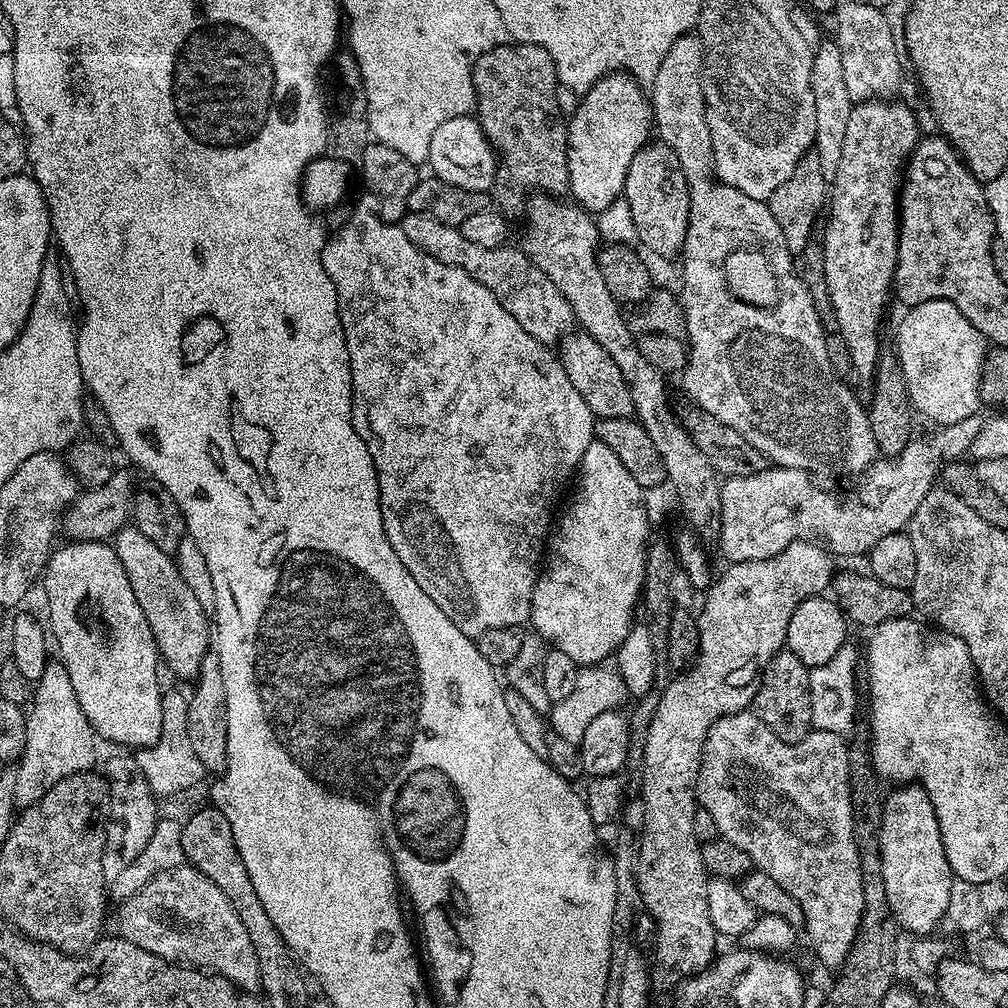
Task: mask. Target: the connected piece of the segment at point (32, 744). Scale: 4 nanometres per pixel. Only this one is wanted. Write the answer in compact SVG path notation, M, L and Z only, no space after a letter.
M48 662L40 680L35 681L26 715L26 746L14 768L14 798L21 809L38 802L38 798L42 798L50 786L58 786L62 778L89 771L95 765L92 763L96 760L98 745L97 734L86 714L82 714L82 706L78 706L74 686L70 686L70 674L66 674L64 665L59 662Z

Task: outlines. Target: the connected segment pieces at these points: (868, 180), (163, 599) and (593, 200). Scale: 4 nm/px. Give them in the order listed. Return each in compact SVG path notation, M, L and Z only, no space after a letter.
M885 98L882 100L862 100L856 103L853 103L852 109L850 110L850 119L846 125L846 134L844 135L844 139L842 141L842 155L838 158L838 170L835 172L833 176L830 178L830 203L826 208L826 220L828 216L828 229L824 232L824 240L822 239L822 251L824 254L824 269L826 270L826 290L830 290L830 306L834 310L834 318L838 322L838 332L840 333L840 337L842 338L842 342L846 342L846 350L850 352L850 362L852 363L852 376L855 379L866 380L866 382L871 381L873 376L876 373L876 366L880 361L880 357L882 355L882 349L880 349L880 323L884 320L884 307L888 304L888 296L890 300L890 293L894 288L894 281L896 279L896 258L898 256L898 238L900 237L900 213L898 211L898 189L902 184L902 169L905 167L906 161L909 156L912 155L912 151L916 148L917 144L920 143L922 139L922 131L920 132L920 124L916 121L916 116L911 112L910 109L907 108L904 104L899 104L899 99L896 98Z
M125 526L114 537L116 549L115 563L126 570L126 578L130 578L130 586L138 598L138 606L142 606L142 614L146 614L146 622L153 631L156 648L160 652L161 661L176 676L191 681L200 673L204 655L210 651L208 644L209 613L194 598L190 586L182 582L182 574L178 574L175 559L169 553L158 550L146 534L139 532L134 526Z
M610 72L589 92L579 97L576 111L568 120L568 192L585 212L598 214L624 194L624 183L630 162L641 147L649 143L648 131L654 128L652 105L645 89L627 72Z

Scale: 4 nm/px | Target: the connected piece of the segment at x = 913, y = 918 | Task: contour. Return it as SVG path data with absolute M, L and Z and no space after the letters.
M913 782L891 789L893 792L883 797L884 813L880 831L880 857L882 858L882 882L886 886L886 902L892 911L897 925L908 932L916 932L917 937L924 938L939 926L947 914L950 886L953 882L952 867L946 858L942 846L940 827L934 814L934 808L924 788Z

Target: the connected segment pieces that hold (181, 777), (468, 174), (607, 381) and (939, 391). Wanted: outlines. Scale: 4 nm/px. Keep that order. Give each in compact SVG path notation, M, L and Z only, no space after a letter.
M165 691L162 695L162 726L164 733L158 742L149 748L141 748L135 753L135 759L149 784L150 790L157 798L176 796L187 788L192 788L206 776L202 762L198 762L198 754L194 754L190 746L190 738L186 735L186 710L188 696L180 692Z
M475 115L450 118L450 122L442 122L442 126L434 130L434 138L430 138L427 167L431 175L442 182L450 182L450 186L462 186L462 190L488 192L496 176L498 180L497 154Z
M573 330L560 341L558 345L558 359L566 370L566 378L574 382L574 390L586 398L586 406L590 406L593 417L622 418L632 416L632 395L630 386L626 386L626 378L622 378L622 370L614 366L614 358L594 342L590 333L583 330Z
M932 299L930 302L911 305L905 312L907 313L903 316L896 334L896 359L905 378L911 407L939 427L953 425L977 415L982 406L981 372L988 349L988 342L983 334L970 324L953 303L944 299Z

